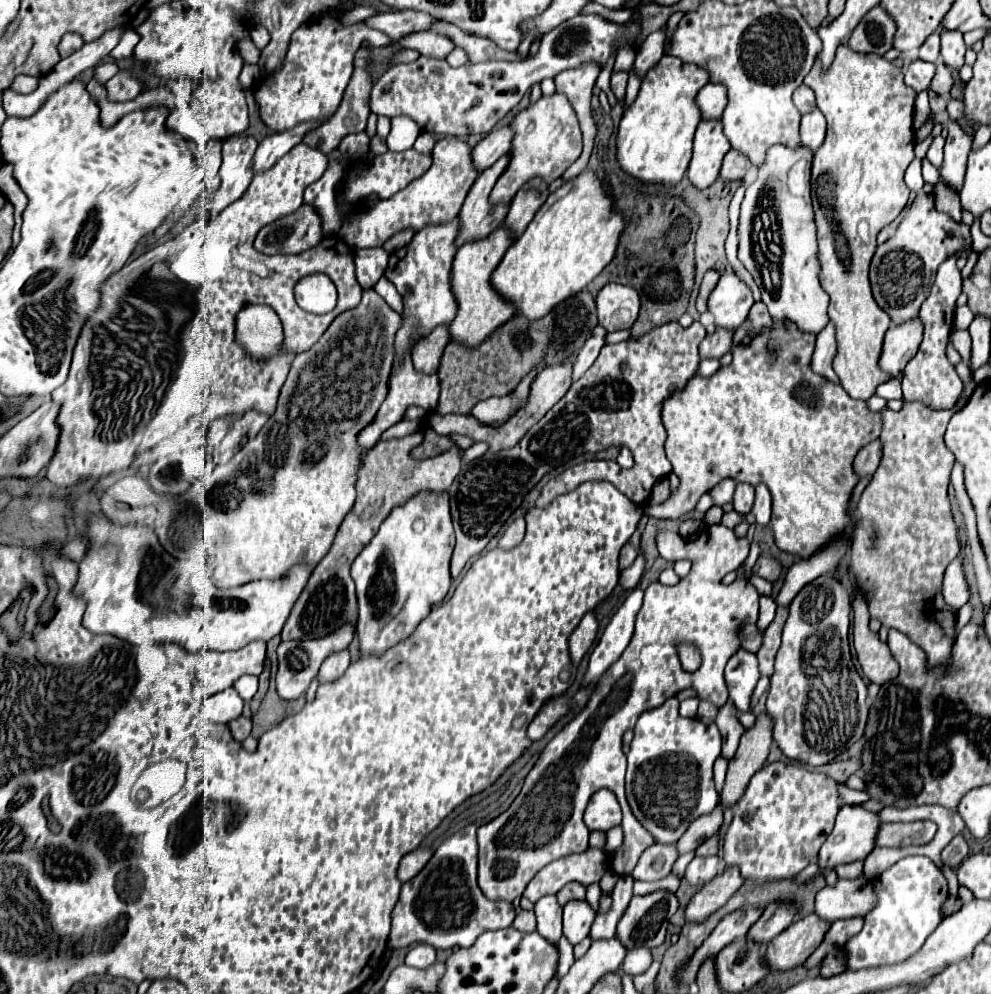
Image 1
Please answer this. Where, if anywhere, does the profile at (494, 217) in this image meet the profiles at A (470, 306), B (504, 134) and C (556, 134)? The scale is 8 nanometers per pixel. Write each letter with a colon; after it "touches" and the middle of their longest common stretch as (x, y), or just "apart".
A: touches (481, 237)
B: touches (494, 163)
C: touches (495, 184)

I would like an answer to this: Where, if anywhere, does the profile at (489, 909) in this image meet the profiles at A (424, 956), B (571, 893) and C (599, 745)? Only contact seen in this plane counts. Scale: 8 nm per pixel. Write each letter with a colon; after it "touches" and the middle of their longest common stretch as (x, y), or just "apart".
A: touches (423, 944)
B: apart
C: touches (491, 899)

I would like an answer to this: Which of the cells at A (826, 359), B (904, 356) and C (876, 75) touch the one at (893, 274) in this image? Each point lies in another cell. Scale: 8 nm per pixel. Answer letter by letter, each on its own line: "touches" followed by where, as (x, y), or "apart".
A: apart
B: touches (905, 321)
C: touches (871, 290)

